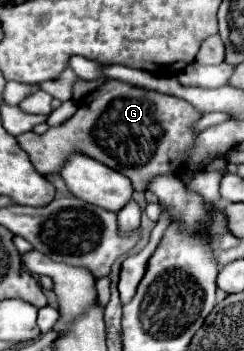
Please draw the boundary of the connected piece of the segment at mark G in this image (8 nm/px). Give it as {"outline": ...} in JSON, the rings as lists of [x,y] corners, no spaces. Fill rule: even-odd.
{"outline":[[[106,79],[106,83],[88,93],[80,103],[76,115],[64,125],[50,127],[44,135],[28,131],[16,137],[40,175],[58,175],[72,153],[92,157],[126,175],[134,191],[146,191],[148,183],[158,175],[176,175],[184,169],[198,135],[194,123],[202,117],[188,101],[124,81]]]}

